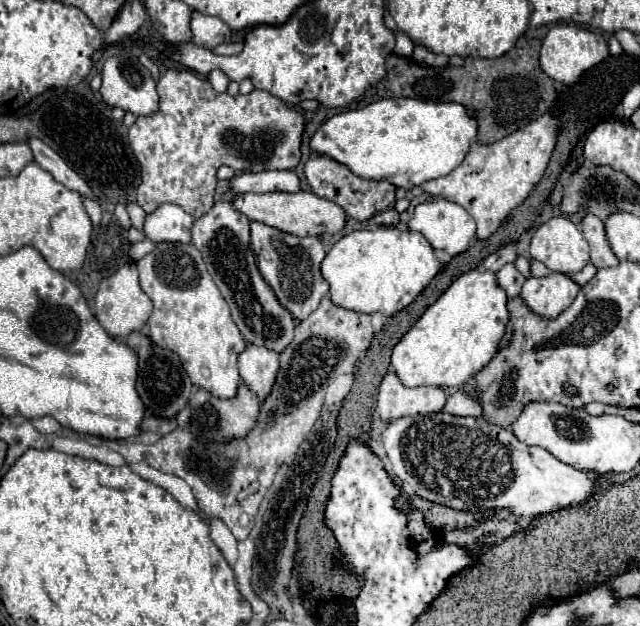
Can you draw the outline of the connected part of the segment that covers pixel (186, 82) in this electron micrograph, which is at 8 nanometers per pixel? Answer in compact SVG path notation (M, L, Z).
M167 70L159 82L159 108L153 116L139 116L129 128L129 144L141 164L143 182L137 188L137 204L151 214L159 204L179 204L193 218L201 218L213 206L213 194L217 184L217 168L227 164L235 172L261 172L261 170L291 170L301 158L301 134L303 116L289 108L277 96L265 90L253 90L251 94L229 96L211 88L211 82L199 78L189 70Z

